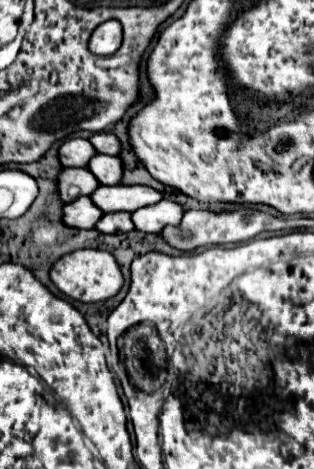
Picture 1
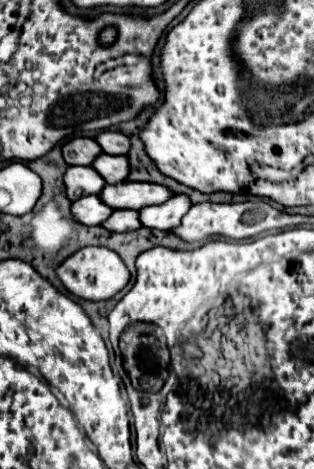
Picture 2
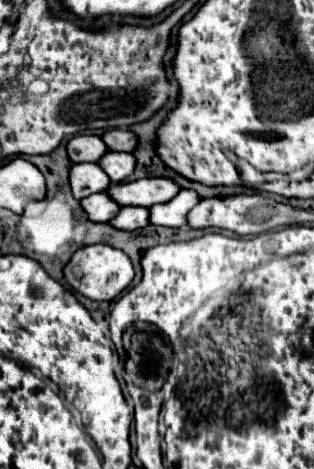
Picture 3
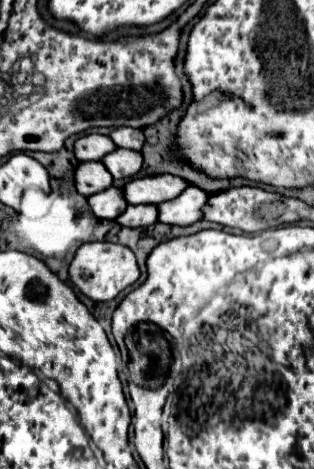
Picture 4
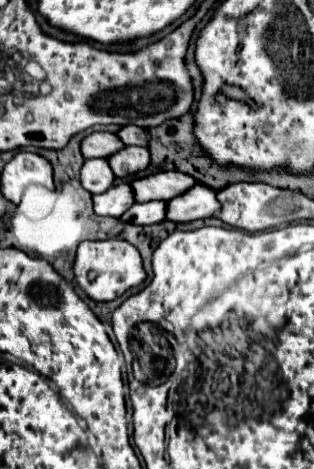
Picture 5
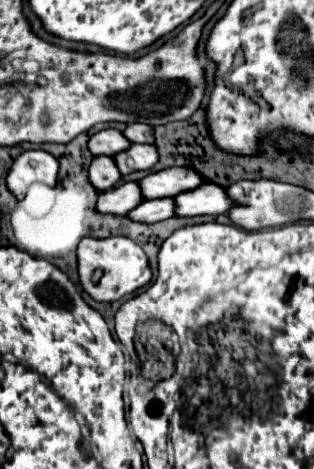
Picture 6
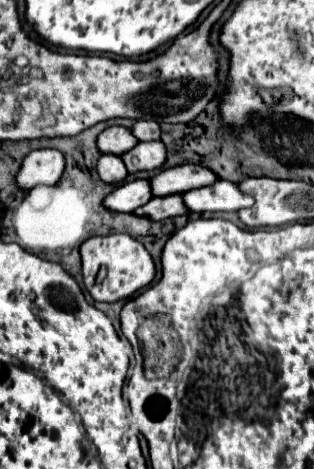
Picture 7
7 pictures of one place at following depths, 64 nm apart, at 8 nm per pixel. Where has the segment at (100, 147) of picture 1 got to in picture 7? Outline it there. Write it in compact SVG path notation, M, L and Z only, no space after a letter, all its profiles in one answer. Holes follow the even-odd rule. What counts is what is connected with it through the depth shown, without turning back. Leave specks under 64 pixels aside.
M138 120L134 126L132 126L132 134L144 142L144 140L160 140L160 124L154 122L154 120Z

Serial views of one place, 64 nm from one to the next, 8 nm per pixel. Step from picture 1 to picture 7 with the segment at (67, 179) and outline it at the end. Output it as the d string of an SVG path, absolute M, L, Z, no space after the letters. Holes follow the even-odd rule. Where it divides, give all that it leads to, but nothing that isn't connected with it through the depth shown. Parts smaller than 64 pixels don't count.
M104 154L104 156L100 156L96 168L98 168L100 178L102 178L104 182L108 182L108 184L120 184L120 182L124 182L126 176L128 176L128 170L126 170L124 160L122 160L120 156L114 156L114 154Z

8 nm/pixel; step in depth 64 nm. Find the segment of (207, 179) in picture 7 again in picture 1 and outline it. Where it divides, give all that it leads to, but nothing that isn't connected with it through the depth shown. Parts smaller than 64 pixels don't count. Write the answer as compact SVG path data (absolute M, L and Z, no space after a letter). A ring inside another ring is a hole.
M100 186L92 200L96 200L96 206L104 208L104 212L136 212L138 208L150 206L160 202L164 196L162 192L150 188L150 186Z

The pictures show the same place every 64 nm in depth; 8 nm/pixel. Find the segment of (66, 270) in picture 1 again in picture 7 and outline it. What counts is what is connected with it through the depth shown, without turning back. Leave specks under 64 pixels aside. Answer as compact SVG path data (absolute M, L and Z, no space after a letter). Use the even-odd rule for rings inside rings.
M110 234L110 236L88 238L80 246L80 254L82 254L84 284L96 302L118 302L122 298L128 298L136 290L148 286L152 282L152 276L156 276L156 266L154 266L152 256L144 248L144 244L140 244L138 240L134 240L128 234ZM102 266L106 266L108 270L106 270L104 282L98 282L98 272ZM144 274L148 274L148 278ZM142 276L144 276L144 280L142 280Z

